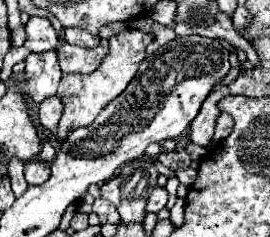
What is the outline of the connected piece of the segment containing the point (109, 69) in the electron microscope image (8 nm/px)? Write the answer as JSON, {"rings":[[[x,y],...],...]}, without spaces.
{"rings":[[[125,29],[109,39],[109,53],[103,57],[101,65],[91,75],[63,75],[61,77],[59,91],[57,91],[57,95],[65,103],[65,111],[63,111],[63,117],[59,123],[61,141],[69,135],[69,131],[93,123],[93,119],[99,115],[99,111],[125,91],[125,87],[137,73],[141,61],[147,57],[145,47],[151,41],[153,41],[153,37],[149,33],[143,33],[137,29]]]}

